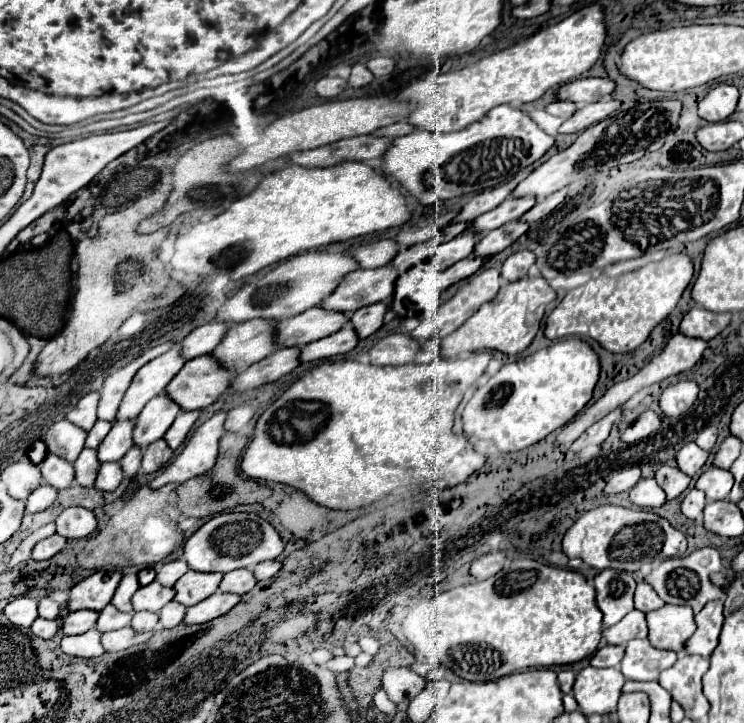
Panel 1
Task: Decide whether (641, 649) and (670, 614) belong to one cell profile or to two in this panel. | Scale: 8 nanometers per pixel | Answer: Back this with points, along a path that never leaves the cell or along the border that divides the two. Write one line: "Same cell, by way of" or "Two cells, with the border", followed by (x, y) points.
Two cells, with the border (648, 638), (648, 641), (654, 647), (657, 647), (658, 649), (669, 649), (678, 653)

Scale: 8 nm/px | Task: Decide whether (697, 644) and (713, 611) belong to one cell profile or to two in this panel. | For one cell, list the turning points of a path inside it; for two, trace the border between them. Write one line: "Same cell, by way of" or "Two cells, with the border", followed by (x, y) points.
Same cell, by way of (703, 626)

